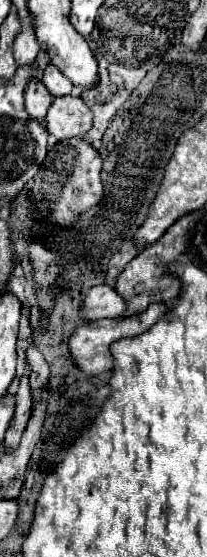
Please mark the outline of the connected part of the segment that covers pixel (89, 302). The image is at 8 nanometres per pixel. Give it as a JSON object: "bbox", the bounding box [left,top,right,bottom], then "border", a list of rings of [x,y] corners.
{"bbox":[81,285,125,321],"border":[[[107,285],[91,287],[81,303],[81,317],[87,321],[97,321],[105,317],[121,317],[125,311],[123,297]]]}

